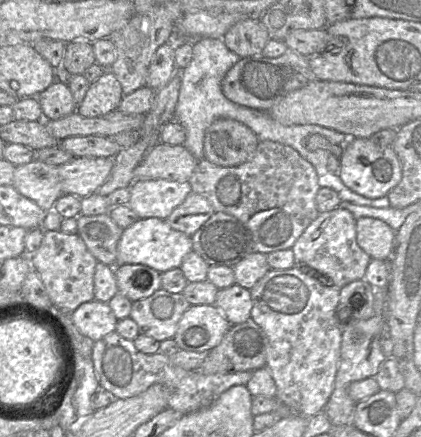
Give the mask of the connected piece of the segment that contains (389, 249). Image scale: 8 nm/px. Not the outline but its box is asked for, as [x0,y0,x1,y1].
[356,219,395,261]

